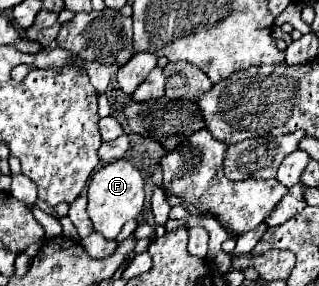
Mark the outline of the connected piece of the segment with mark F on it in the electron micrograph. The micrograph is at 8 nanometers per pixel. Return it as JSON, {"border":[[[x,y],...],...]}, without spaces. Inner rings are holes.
{"border":[[[117,159],[105,167],[101,167],[87,189],[87,213],[95,225],[95,231],[103,233],[107,239],[115,239],[125,221],[135,219],[143,209],[145,199],[145,181],[141,171],[127,159]]]}

